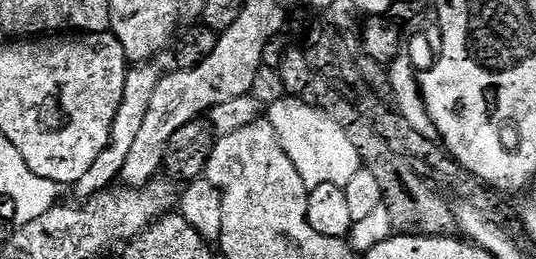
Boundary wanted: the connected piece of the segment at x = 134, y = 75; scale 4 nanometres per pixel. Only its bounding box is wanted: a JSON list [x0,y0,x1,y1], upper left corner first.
[72,63,160,198]

